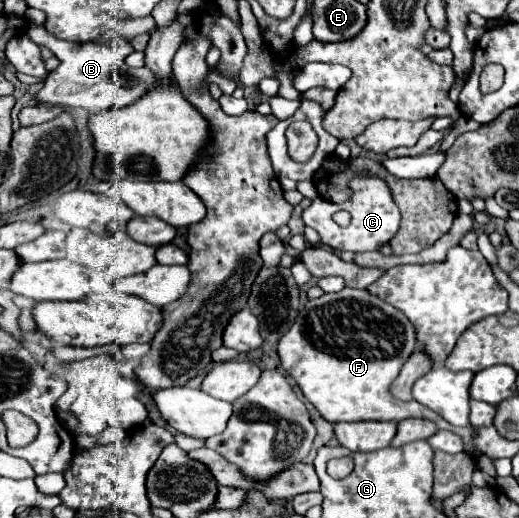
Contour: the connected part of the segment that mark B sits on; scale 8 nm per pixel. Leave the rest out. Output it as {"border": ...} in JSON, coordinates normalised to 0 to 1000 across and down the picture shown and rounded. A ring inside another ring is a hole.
{"border":[[[64,50],[56,58],[56,73],[67,85],[94,93],[118,116],[118,124],[87,154],[83,170],[64,185],[71,197],[125,205],[125,208],[164,208],[168,216],[195,216],[206,208],[245,205],[268,193],[268,185],[276,185],[276,178],[295,170],[295,162],[303,158],[303,151],[291,139],[283,139],[283,131],[260,135],[241,124],[241,112],[256,100],[256,93],[233,69],[202,89],[191,89],[183,81],[137,85],[129,77],[114,77],[98,69],[98,62],[83,50]]]}

